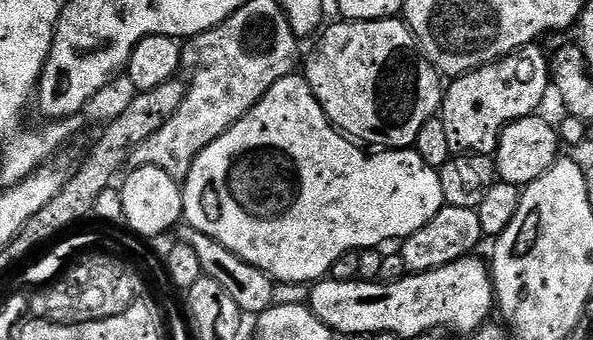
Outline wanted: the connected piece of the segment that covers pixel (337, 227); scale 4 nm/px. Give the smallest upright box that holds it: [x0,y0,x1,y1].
[182,73,445,284]

